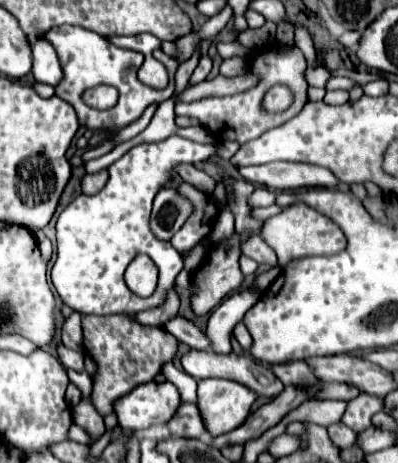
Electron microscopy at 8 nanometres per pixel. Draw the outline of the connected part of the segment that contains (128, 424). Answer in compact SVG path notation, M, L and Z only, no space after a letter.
M147 382L147 384L133 388L127 396L119 398L115 402L115 414L117 414L119 426L123 430L145 430L153 424L167 424L179 406L181 406L181 394L179 394L175 384L171 384L171 382L161 382L161 384Z

